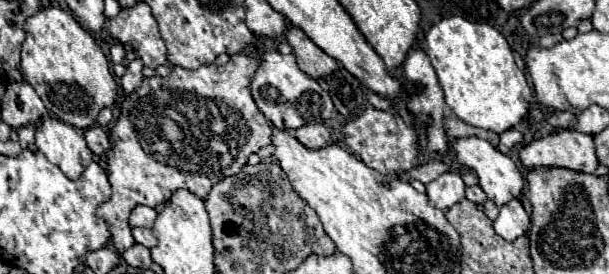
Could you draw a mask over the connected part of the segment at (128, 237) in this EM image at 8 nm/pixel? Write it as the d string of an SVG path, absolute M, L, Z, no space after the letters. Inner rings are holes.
M231 55L229 63L223 67L207 65L199 67L197 71L173 67L169 77L155 75L151 79L143 79L141 87L125 97L121 105L121 117L117 119L115 127L109 129L111 149L105 153L105 173L111 183L111 197L97 207L97 217L103 219L109 227L111 241L119 253L135 243L129 225L129 215L133 207L165 205L179 189L205 199L213 185L217 185L223 177L237 175L251 153L257 153L261 147L271 143L271 125L267 123L267 119L263 119L263 113L257 109L249 91L255 67L255 55ZM151 139L155 147L149 147Z

